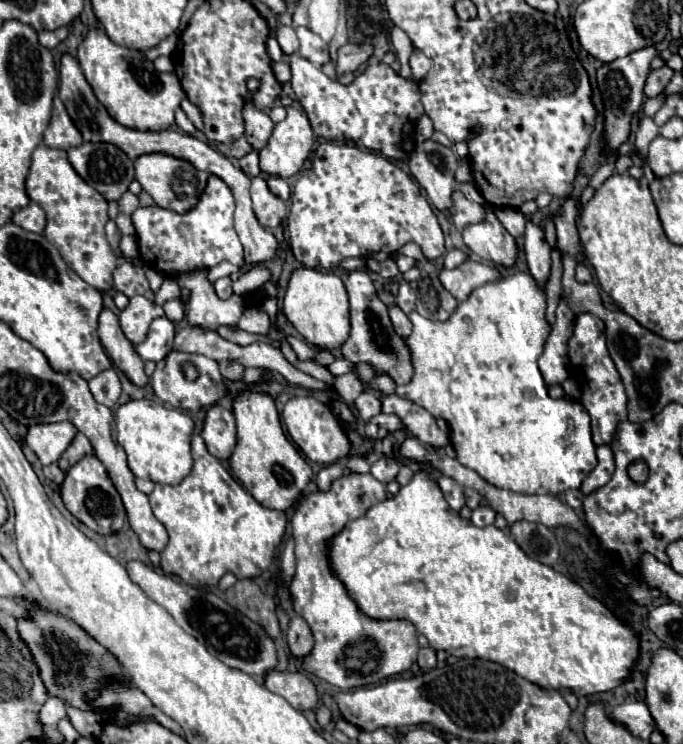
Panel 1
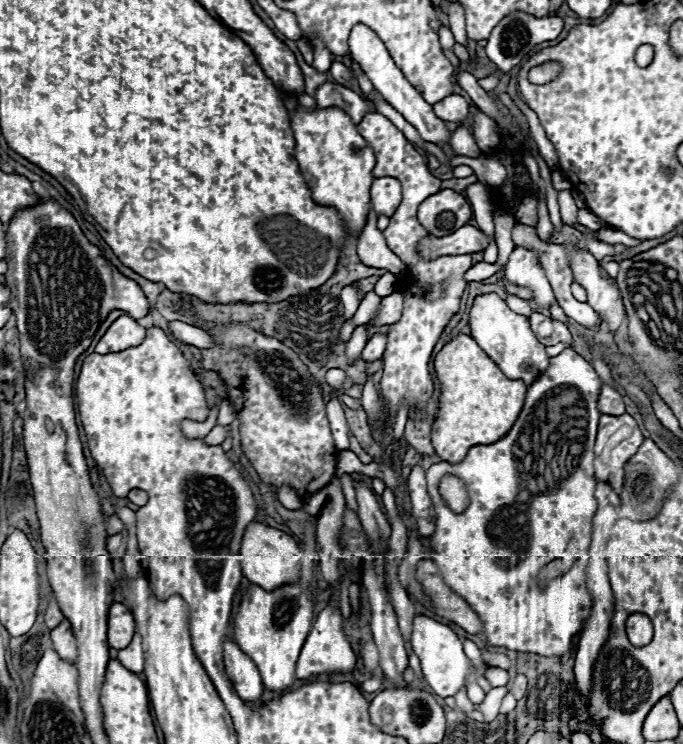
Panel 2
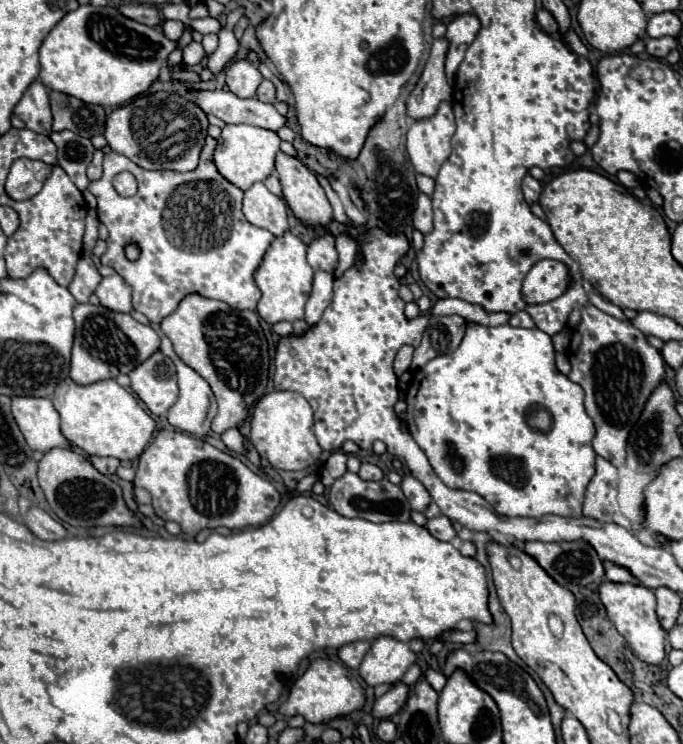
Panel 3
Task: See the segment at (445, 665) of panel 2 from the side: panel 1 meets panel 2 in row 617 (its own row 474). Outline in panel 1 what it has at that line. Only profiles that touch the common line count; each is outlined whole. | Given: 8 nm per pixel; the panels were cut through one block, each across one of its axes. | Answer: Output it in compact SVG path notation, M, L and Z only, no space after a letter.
M426 472L414 474L410 484L402 486L396 496L390 496L384 502L372 506L364 516L348 522L344 526L344 530L340 530L336 536L332 536L328 540L328 562L330 562L332 574L344 584L348 596L356 602L356 606L360 608L360 612L364 616L374 618L374 620L408 620L416 626L416 630L420 634L424 634L428 638L428 642L434 650L444 650L458 658L482 658L482 660L498 662L498 664L506 666L508 670L514 670L522 678L526 678L542 688L550 688L550 690L568 688L576 694L606 692L606 690L616 688L630 674L630 668L638 658L638 638L630 626L624 626L620 620L616 620L604 604L600 604L596 598L588 596L578 584L568 580L564 574L528 558L520 550L520 546L516 546L516 542L510 540L496 526L478 528L478 526L472 526L470 520L460 518L458 512L450 514L450 506L444 500L438 484L432 478L428 478Z

